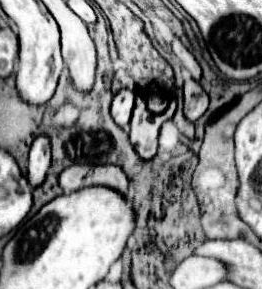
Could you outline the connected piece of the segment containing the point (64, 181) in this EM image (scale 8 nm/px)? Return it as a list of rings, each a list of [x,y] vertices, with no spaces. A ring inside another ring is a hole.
[[[70,165],[62,171],[58,181],[64,193],[102,185],[122,193],[122,197],[128,197],[128,179],[116,165]]]

